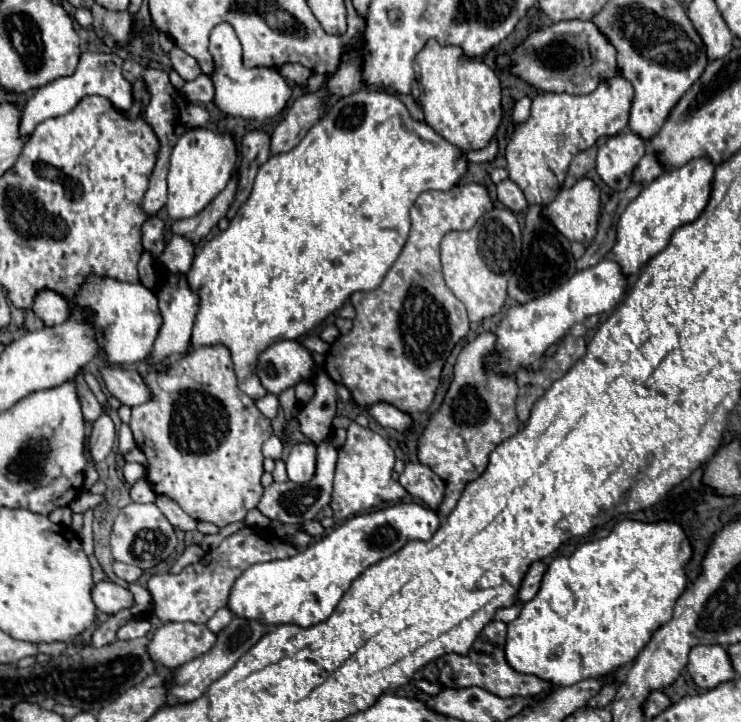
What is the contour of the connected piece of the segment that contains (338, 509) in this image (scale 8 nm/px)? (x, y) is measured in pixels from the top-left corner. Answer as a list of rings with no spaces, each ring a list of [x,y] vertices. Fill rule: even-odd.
[[[352,422],[348,426],[346,444],[338,452],[334,492],[330,502],[334,510],[334,522],[340,524],[350,516],[370,510],[382,502],[404,500],[408,492],[400,486],[400,482],[392,480],[392,470],[394,470],[394,450],[390,448],[390,444],[380,434]]]

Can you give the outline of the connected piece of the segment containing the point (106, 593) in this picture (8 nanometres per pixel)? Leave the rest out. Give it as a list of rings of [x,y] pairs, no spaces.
[[[104,580],[104,582],[98,582],[94,588],[92,588],[92,600],[96,604],[96,608],[104,614],[116,614],[124,608],[132,608],[134,606],[134,596],[130,594],[130,590],[110,582],[110,580]]]

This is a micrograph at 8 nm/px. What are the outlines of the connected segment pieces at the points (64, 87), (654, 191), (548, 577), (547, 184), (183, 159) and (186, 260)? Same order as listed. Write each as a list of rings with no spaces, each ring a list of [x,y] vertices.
[[[84,52],[76,74],[72,78],[58,78],[56,82],[50,82],[48,86],[40,88],[22,108],[22,118],[20,118],[20,136],[28,138],[34,128],[46,120],[46,118],[56,118],[62,114],[68,114],[84,96],[104,96],[112,102],[112,106],[120,112],[130,110],[132,106],[132,84],[122,76],[122,58],[116,54],[104,54],[104,52]]]
[[[694,158],[688,164],[666,170],[662,176],[654,178],[650,184],[644,186],[640,196],[628,204],[618,222],[616,244],[608,254],[608,258],[616,260],[622,266],[622,272],[626,276],[638,274],[652,256],[668,246],[670,236],[676,228],[694,222],[704,212],[712,192],[714,168],[716,166],[710,158]]]
[[[622,520],[614,526],[614,530],[610,532],[608,538],[602,540],[592,540],[592,542],[584,542],[572,556],[556,556],[550,566],[544,572],[542,584],[538,594],[526,602],[522,606],[520,616],[508,624],[508,636],[506,636],[506,646],[504,646],[504,654],[506,654],[506,662],[520,674],[532,674],[538,676],[546,682],[550,682],[552,686],[572,686],[580,680],[586,678],[606,678],[610,676],[614,670],[632,664],[634,658],[638,656],[638,652],[646,646],[646,642],[650,640],[650,636],[672,618],[672,610],[674,610],[674,602],[678,600],[678,596],[686,590],[686,572],[684,566],[686,562],[692,558],[692,546],[688,542],[688,538],[684,538],[684,530],[680,530],[680,526],[676,526],[676,522],[656,522],[656,524],[646,524],[646,522],[636,522],[636,520]]]
[[[614,76],[584,96],[544,92],[532,100],[530,118],[516,126],[504,152],[508,177],[524,192],[528,204],[546,206],[552,202],[562,188],[570,160],[578,152],[590,148],[600,136],[614,136],[628,128],[632,98],[632,84],[624,76]]]
[[[194,128],[180,136],[176,142],[172,156],[170,156],[170,172],[168,172],[168,202],[166,210],[170,218],[190,218],[196,216],[224,186],[228,184],[228,178],[234,172],[238,152],[234,136],[218,134],[208,128]]]
[[[174,234],[168,242],[168,248],[162,252],[160,262],[166,270],[172,272],[188,272],[194,260],[194,244],[186,236]]]

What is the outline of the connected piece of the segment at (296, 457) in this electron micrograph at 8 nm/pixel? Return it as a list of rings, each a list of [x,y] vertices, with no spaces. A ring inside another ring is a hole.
[[[310,442],[294,444],[286,458],[288,478],[298,484],[306,484],[312,480],[316,470],[316,448]]]

